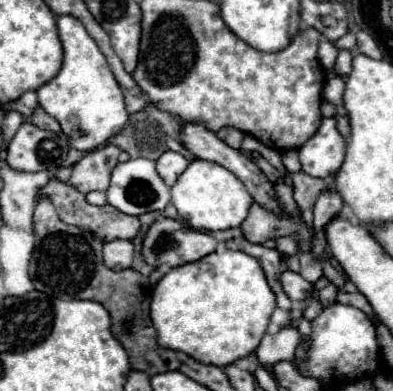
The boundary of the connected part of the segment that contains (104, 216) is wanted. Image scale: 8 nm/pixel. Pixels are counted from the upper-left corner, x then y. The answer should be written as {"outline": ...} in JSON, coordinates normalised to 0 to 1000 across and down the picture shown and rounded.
{"outline":[[[130,460],[104,491],[99,501],[125,501],[145,532],[145,547],[150,558],[165,568],[165,573],[181,573],[181,578],[196,578],[196,583],[211,583],[211,588],[226,588],[237,598],[247,598],[252,609],[262,614],[293,614],[293,609],[313,609],[313,614],[338,614],[359,583],[354,573],[354,558],[349,552],[328,552],[328,547],[313,547],[313,542],[298,542],[298,532],[267,522],[267,527],[237,527],[216,512],[216,496],[206,496],[196,481],[165,471],[165,465],[150,465],[150,460]]]}

